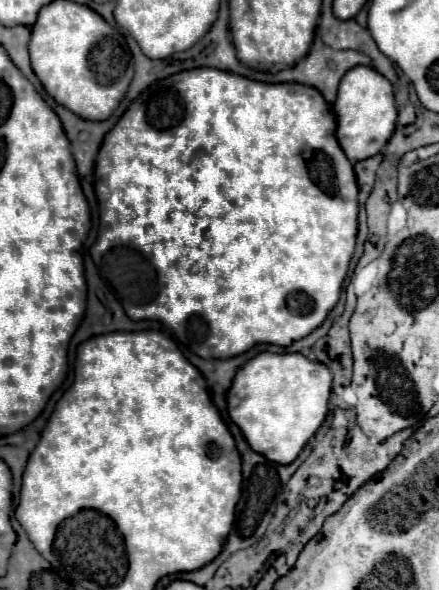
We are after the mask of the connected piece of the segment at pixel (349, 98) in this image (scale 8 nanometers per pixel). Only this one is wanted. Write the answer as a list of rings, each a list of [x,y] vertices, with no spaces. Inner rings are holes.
[[[359,65],[347,71],[347,75],[341,79],[339,95],[337,95],[333,109],[337,113],[339,145],[343,147],[351,163],[377,155],[395,131],[397,107],[395,107],[395,97],[393,97],[393,85],[373,67]]]

